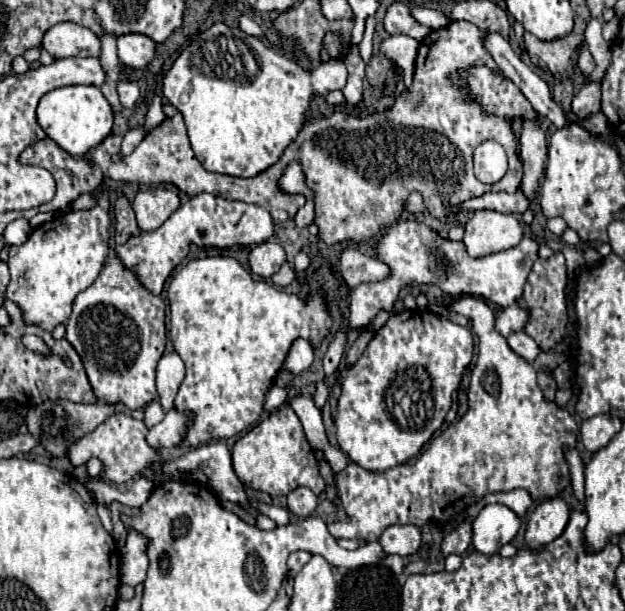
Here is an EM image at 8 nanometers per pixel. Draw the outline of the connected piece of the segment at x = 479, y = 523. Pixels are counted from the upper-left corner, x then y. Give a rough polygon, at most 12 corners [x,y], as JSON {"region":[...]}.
{"region":[[502,504],[472,522],[472,546],[494,556],[520,528]]}

